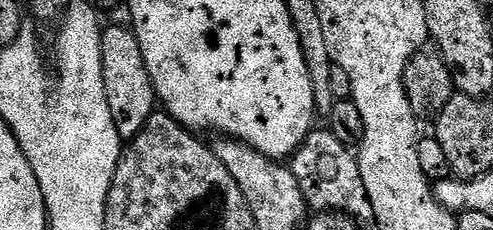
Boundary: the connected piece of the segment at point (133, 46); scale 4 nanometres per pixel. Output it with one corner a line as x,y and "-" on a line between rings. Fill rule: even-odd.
113,25
101,30
103,51
103,83
107,91
107,107
111,107
111,119
115,119
115,131
119,131
122,142
132,141
147,123
147,119
158,108
157,92
153,89
151,75
145,66
139,39
132,28

